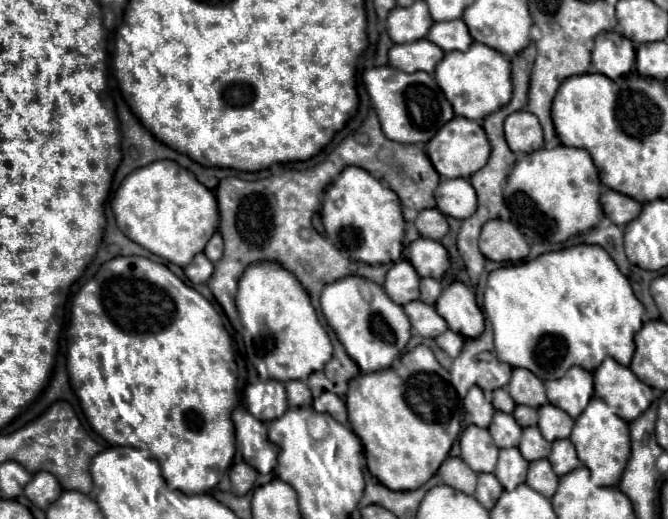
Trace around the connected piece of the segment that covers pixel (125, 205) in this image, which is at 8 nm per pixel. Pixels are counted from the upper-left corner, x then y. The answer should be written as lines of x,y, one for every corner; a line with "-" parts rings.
157,160
157,162
151,162
143,168
137,168
135,172
131,172
123,180
119,190
115,192
111,208
115,212
117,226
125,236
129,236
139,246
147,248
149,252
153,252
177,266
187,266
195,254
203,252
205,244
217,230
217,222
219,222
215,193
207,190
187,168
179,166
173,160

